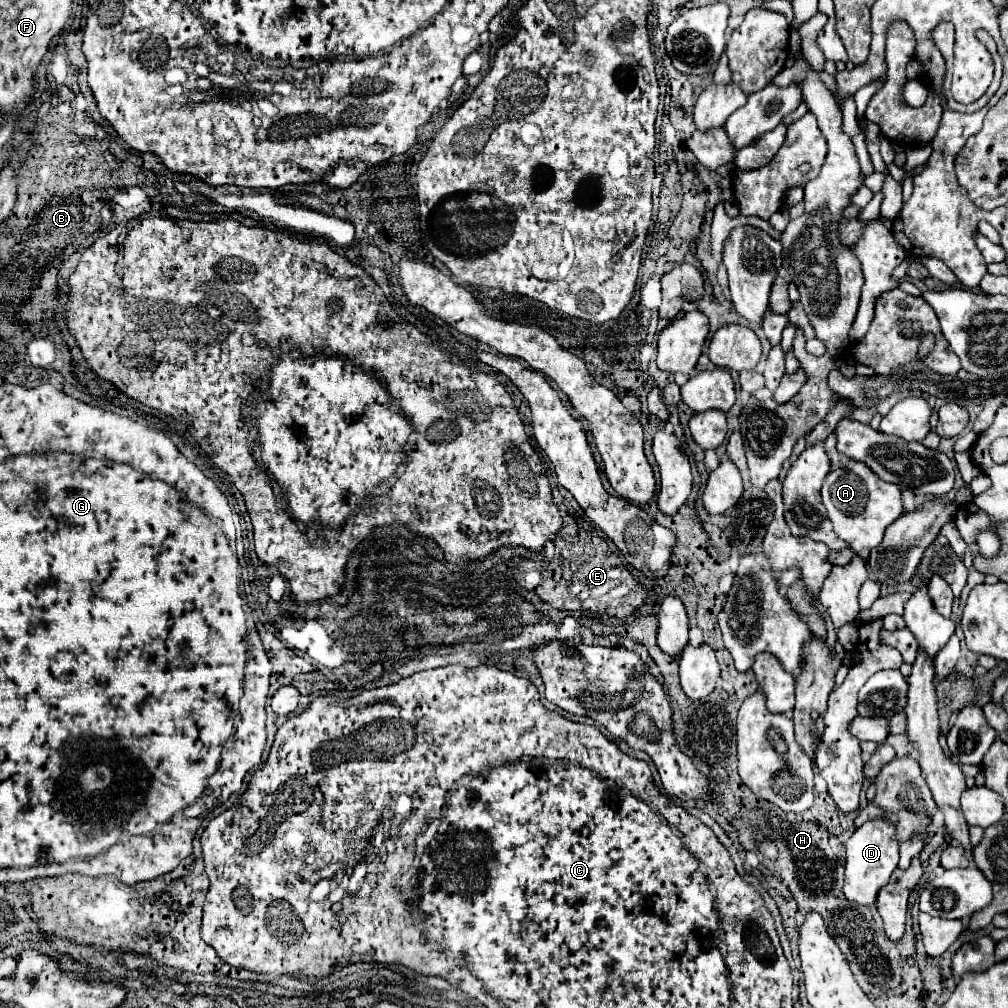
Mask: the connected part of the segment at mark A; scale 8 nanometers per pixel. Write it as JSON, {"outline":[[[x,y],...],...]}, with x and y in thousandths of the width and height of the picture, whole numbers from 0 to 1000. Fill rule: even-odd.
{"outline":[[[849,458],[843,464],[827,466],[819,472],[815,482],[815,496],[827,520],[827,528],[843,540],[843,544],[861,556],[863,546],[875,538],[877,526],[897,510],[893,484],[875,478],[859,460]]]}

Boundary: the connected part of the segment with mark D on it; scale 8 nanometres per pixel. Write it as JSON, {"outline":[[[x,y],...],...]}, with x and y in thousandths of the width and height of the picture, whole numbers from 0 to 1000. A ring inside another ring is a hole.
{"outline":[[[879,813],[857,815],[839,835],[839,869],[837,869],[839,891],[855,899],[867,899],[871,883],[879,879],[889,859],[891,859],[891,835],[887,817]]]}

